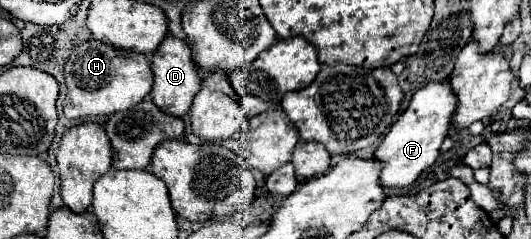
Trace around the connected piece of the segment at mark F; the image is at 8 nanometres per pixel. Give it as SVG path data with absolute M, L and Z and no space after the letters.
M428 82L412 96L408 110L398 116L390 132L382 138L382 142L374 150L374 160L384 162L380 174L380 184L384 188L410 186L426 168L430 168L436 162L440 146L450 128L454 106L456 96L448 82Z

